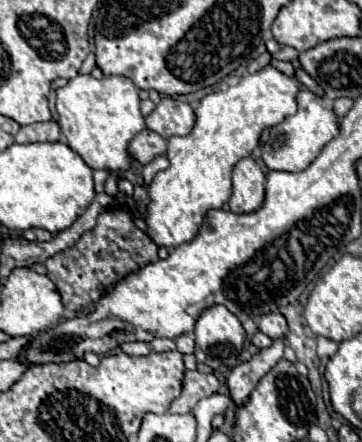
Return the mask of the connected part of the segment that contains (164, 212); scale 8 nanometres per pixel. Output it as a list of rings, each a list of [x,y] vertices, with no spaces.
[[[264,67],[254,75],[240,79],[226,91],[206,95],[196,109],[196,125],[186,137],[168,139],[170,167],[156,173],[148,193],[148,235],[156,245],[176,247],[184,241],[192,241],[198,233],[204,217],[212,209],[220,209],[232,195],[232,169],[234,165],[252,153],[258,145],[264,129],[276,127],[286,115],[296,113],[298,91],[308,89],[322,97],[322,87],[304,71],[296,69],[294,75],[284,75],[274,67]]]

